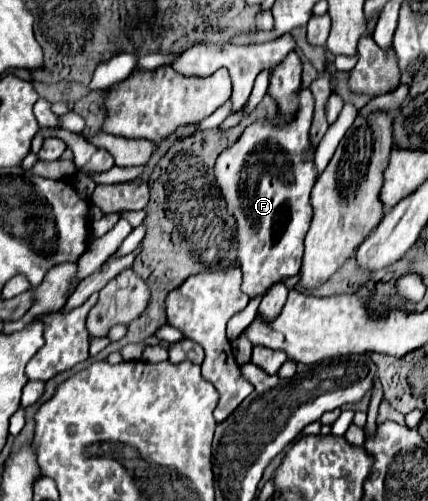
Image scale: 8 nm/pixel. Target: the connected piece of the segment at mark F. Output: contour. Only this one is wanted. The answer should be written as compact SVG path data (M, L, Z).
M301 90L299 112L291 124L279 126L277 122L269 122L269 120L255 122L243 132L243 136L233 146L229 146L217 158L217 166L215 166L217 184L221 186L221 194L227 202L229 214L237 220L237 252L243 270L241 290L249 298L265 296L271 286L299 274L301 258L303 258L303 238L313 218L309 194L317 178L317 170L313 162L303 160L303 152L309 150L311 118L313 118L313 96L309 90Z

